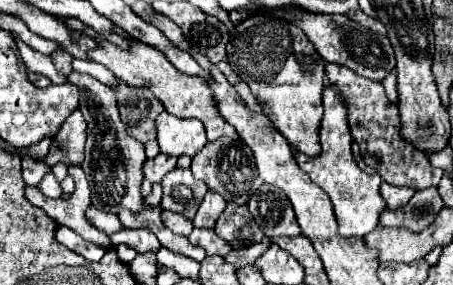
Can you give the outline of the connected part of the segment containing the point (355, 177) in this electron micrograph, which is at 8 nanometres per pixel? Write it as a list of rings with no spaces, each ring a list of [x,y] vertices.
[[[332,86],[324,88],[322,94],[322,126],[320,126],[320,146],[322,152],[318,156],[304,156],[302,152],[294,152],[294,158],[298,166],[310,176],[314,184],[318,184],[332,200],[336,220],[338,220],[338,232],[346,238],[350,236],[364,236],[372,232],[378,226],[380,212],[384,210],[382,196],[378,192],[380,188],[380,176],[378,174],[364,174],[352,154],[352,134],[348,126],[348,104],[346,98],[334,90]]]

